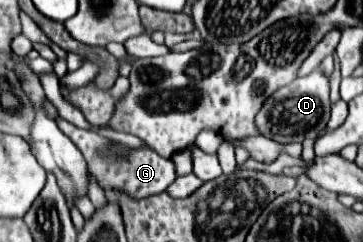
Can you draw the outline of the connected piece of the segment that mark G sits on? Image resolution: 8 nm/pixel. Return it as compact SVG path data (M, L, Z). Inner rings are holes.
M59 118L57 120L57 126L77 144L77 148L83 152L87 164L89 164L89 172L91 176L95 178L95 182L101 186L101 190L119 190L131 198L147 198L147 196L153 196L153 194L161 194L173 180L175 180L175 166L169 158L161 158L155 150L151 150L149 146L141 148L141 150L131 150L129 152L129 160L109 160L109 158L103 158L101 160L101 154L99 150L103 148L103 144L107 146L111 140L95 134L95 132L89 132L89 130L81 130L81 128L75 128L73 124L69 124L67 120Z

